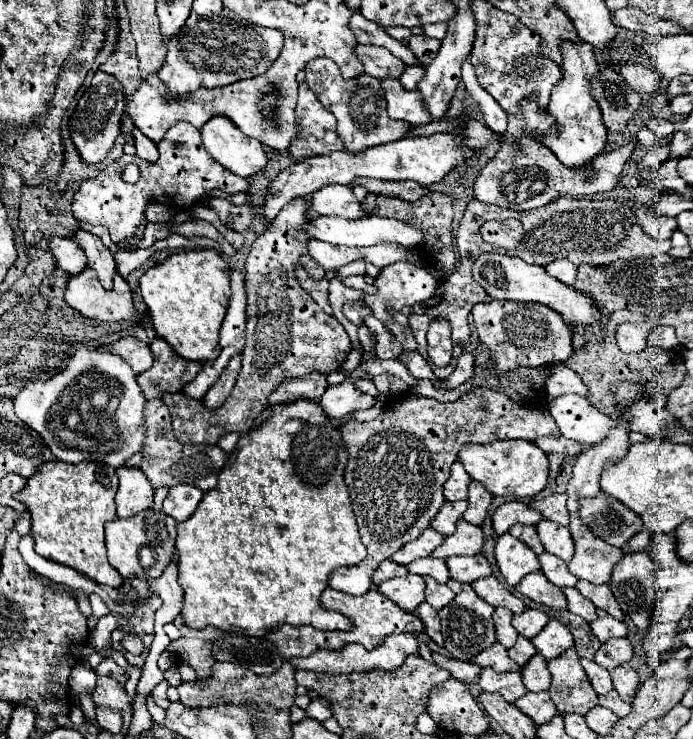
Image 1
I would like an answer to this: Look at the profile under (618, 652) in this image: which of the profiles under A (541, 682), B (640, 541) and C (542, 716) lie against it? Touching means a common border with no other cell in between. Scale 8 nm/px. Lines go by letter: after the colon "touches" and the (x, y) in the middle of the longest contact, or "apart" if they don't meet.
A: apart
B: apart
C: apart

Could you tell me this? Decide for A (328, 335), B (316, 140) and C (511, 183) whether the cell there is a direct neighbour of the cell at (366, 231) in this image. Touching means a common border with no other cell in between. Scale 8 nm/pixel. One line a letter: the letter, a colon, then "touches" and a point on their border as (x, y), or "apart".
A: touches (307, 230)
B: apart
C: apart

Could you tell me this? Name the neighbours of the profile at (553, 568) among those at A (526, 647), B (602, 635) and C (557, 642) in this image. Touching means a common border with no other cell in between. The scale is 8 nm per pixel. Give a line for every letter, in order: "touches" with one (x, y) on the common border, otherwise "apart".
A: apart
B: apart
C: apart

